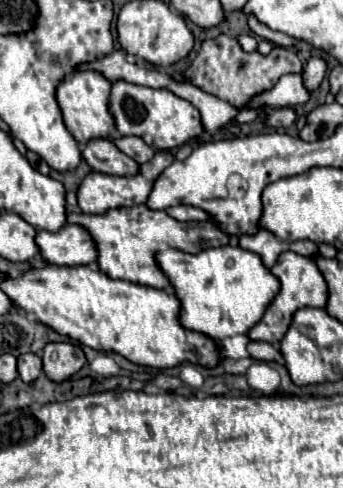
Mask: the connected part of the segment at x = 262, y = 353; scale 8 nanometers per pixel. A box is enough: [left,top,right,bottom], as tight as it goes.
[247,342,283,362]

